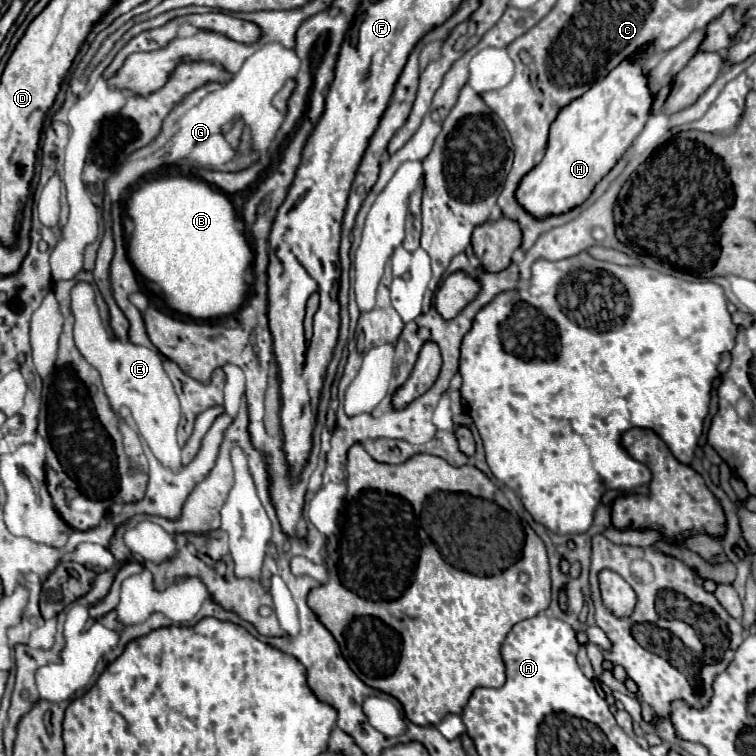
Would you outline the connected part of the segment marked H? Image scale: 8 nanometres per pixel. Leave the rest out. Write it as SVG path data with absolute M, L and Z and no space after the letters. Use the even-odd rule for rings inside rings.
M622 61L602 81L594 83L584 95L574 99L570 105L566 105L558 113L554 123L550 125L544 159L522 177L518 189L516 189L518 205L524 211L532 213L532 217L560 215L560 213L568 213L574 207L582 205L590 197L596 183L600 183L600 179L616 165L616 161L626 153L630 143L644 129L644 123L650 117L650 105L652 105L652 93L646 83L648 83L648 77L642 73L640 63Z

